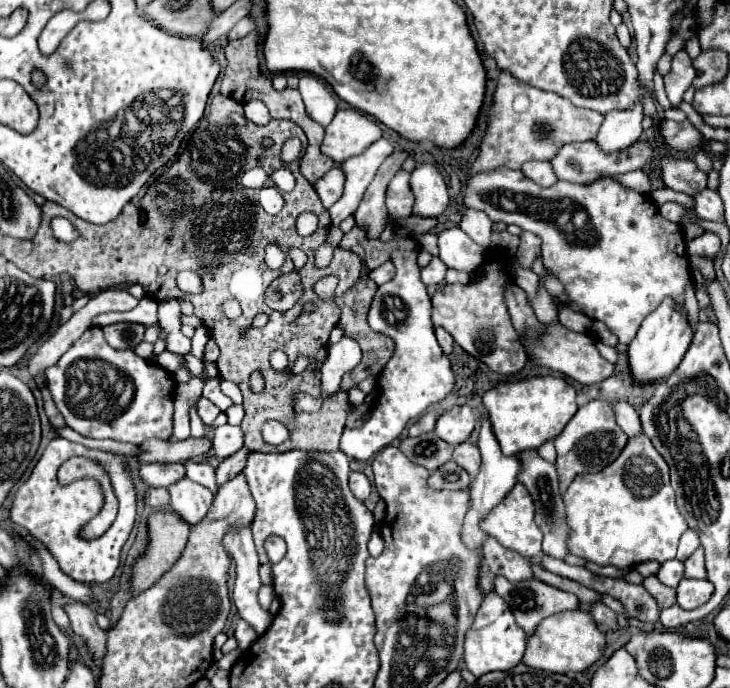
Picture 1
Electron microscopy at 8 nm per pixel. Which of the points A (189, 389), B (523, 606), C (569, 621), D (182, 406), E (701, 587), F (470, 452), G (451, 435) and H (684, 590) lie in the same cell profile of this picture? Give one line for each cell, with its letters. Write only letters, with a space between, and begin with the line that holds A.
A D
B
C
E H
F
G

